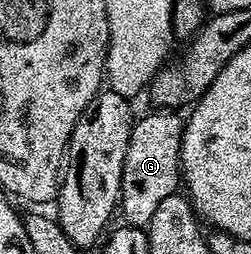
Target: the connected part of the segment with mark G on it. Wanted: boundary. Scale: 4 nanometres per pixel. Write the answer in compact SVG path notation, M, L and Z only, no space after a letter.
M152 110L149 116L144 116L135 121L132 125L132 133L128 139L126 146L126 154L124 155L124 165L122 166L122 182L120 183L120 198L118 201L119 215L124 215L123 223L133 228L144 228L150 222L150 218L154 218L154 210L158 210L158 206L162 202L162 198L173 195L178 188L178 145L180 142L180 133L182 131L182 116L176 110Z

